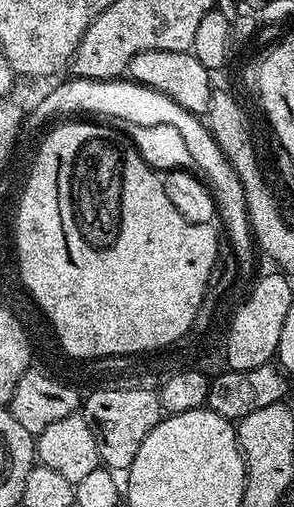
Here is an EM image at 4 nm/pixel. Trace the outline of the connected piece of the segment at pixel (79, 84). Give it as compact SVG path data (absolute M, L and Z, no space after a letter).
M67 78L64 84L59 84L48 96L43 96L30 109L29 114L35 120L43 116L43 112L55 112L55 108L67 108L67 104L75 104L75 108L99 108L96 117L107 118L112 116L124 125L137 122L141 126L173 126L181 130L181 138L185 138L185 146L189 146L191 164L199 167L211 179L215 208L219 211L219 222L226 239L240 258L240 266L250 269L251 263L257 257L257 245L251 230L251 215L247 209L247 195L240 179L227 161L224 149L219 148L211 135L208 125L196 113L187 112L180 104L173 102L165 94L143 84L136 84L127 78L114 80L80 80Z

